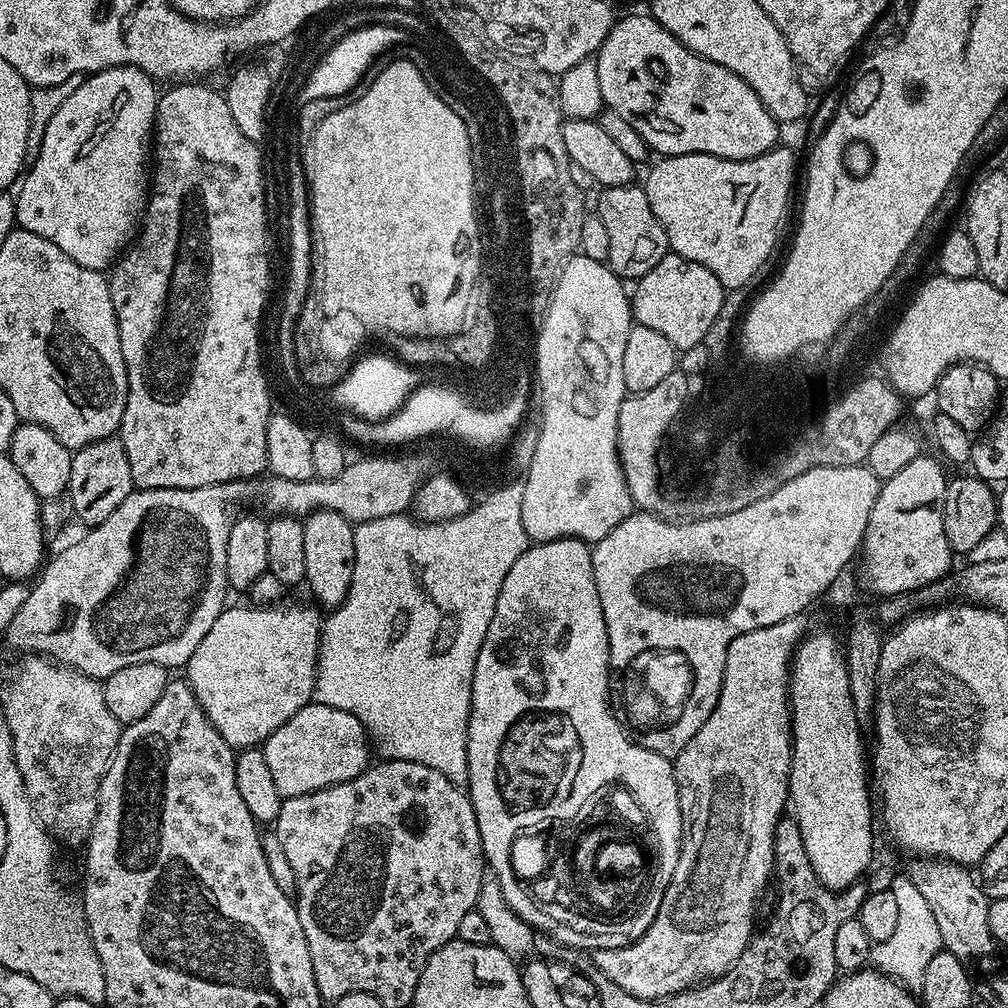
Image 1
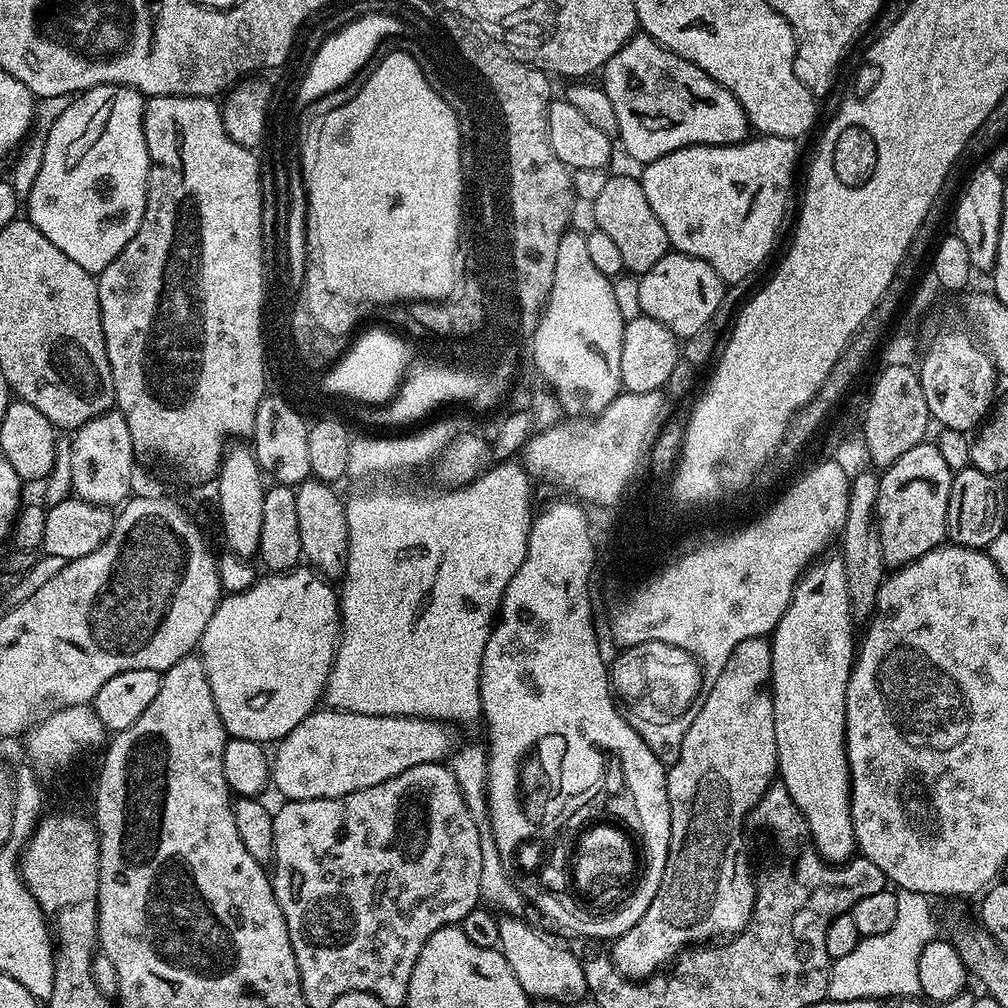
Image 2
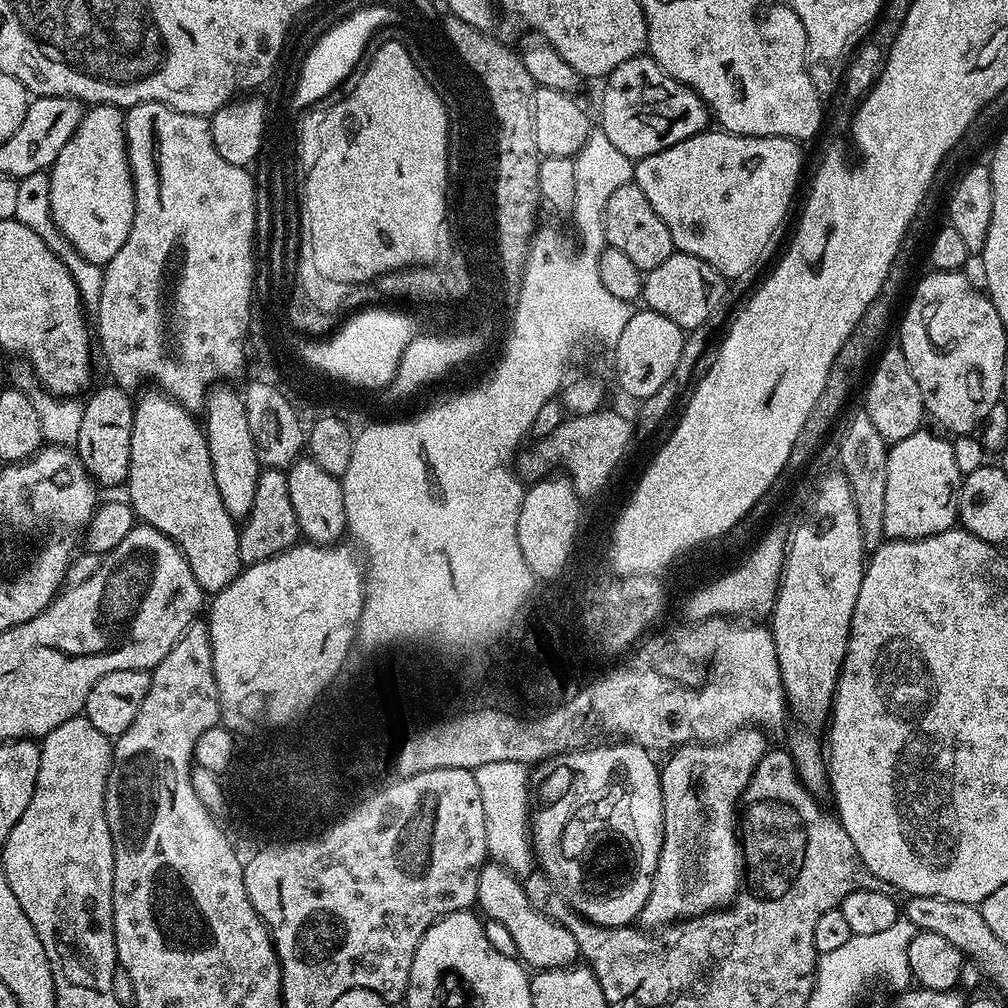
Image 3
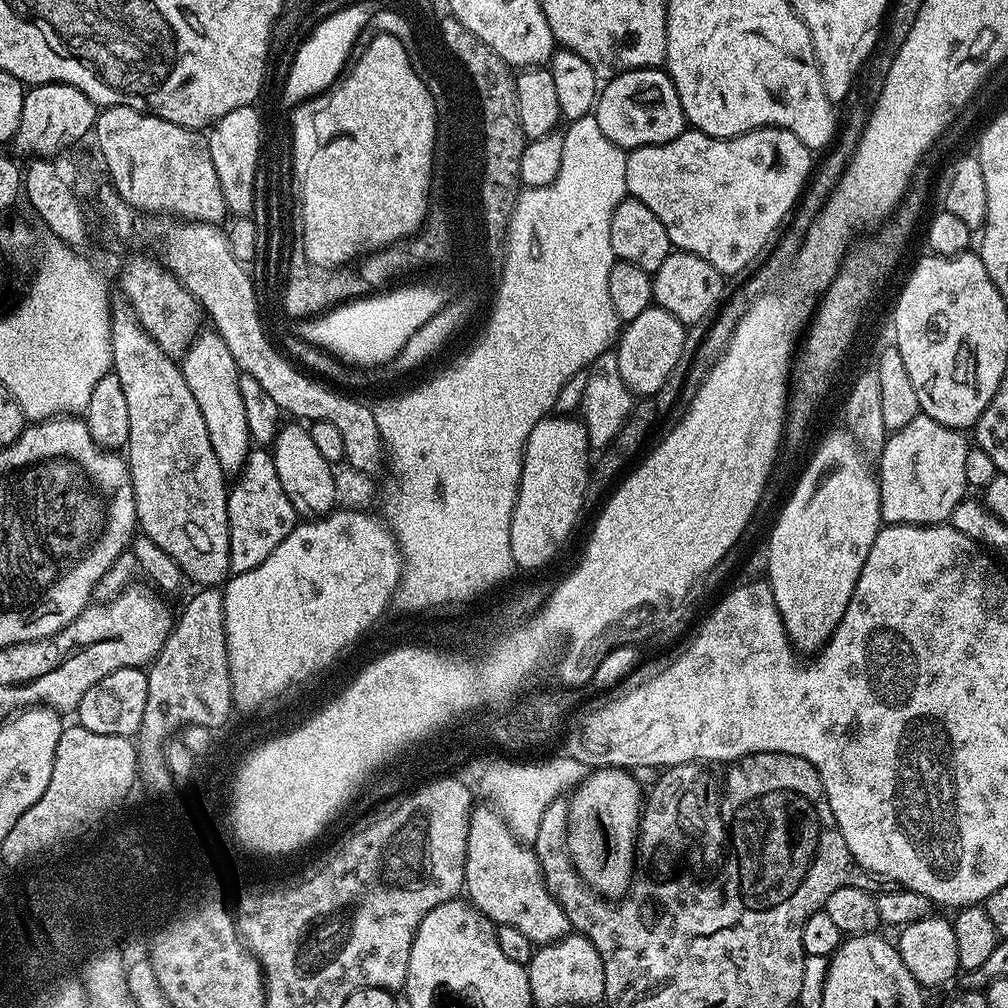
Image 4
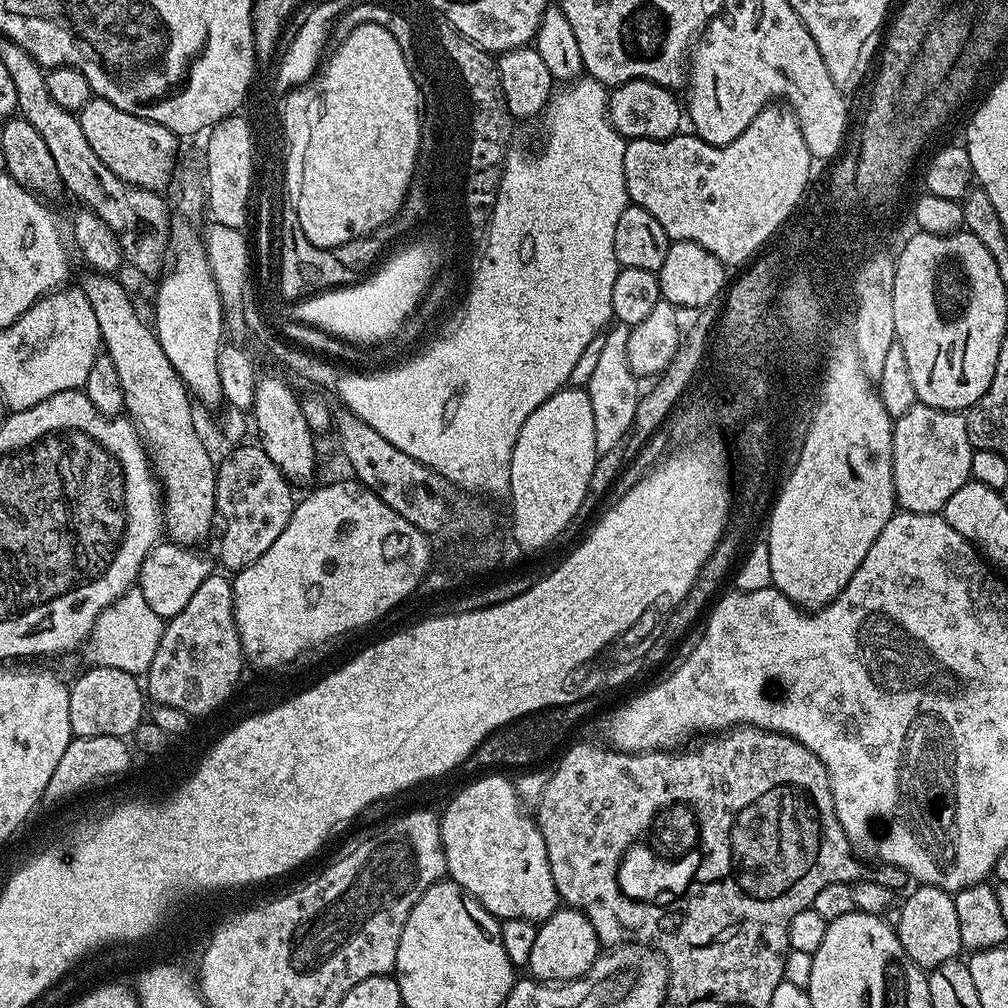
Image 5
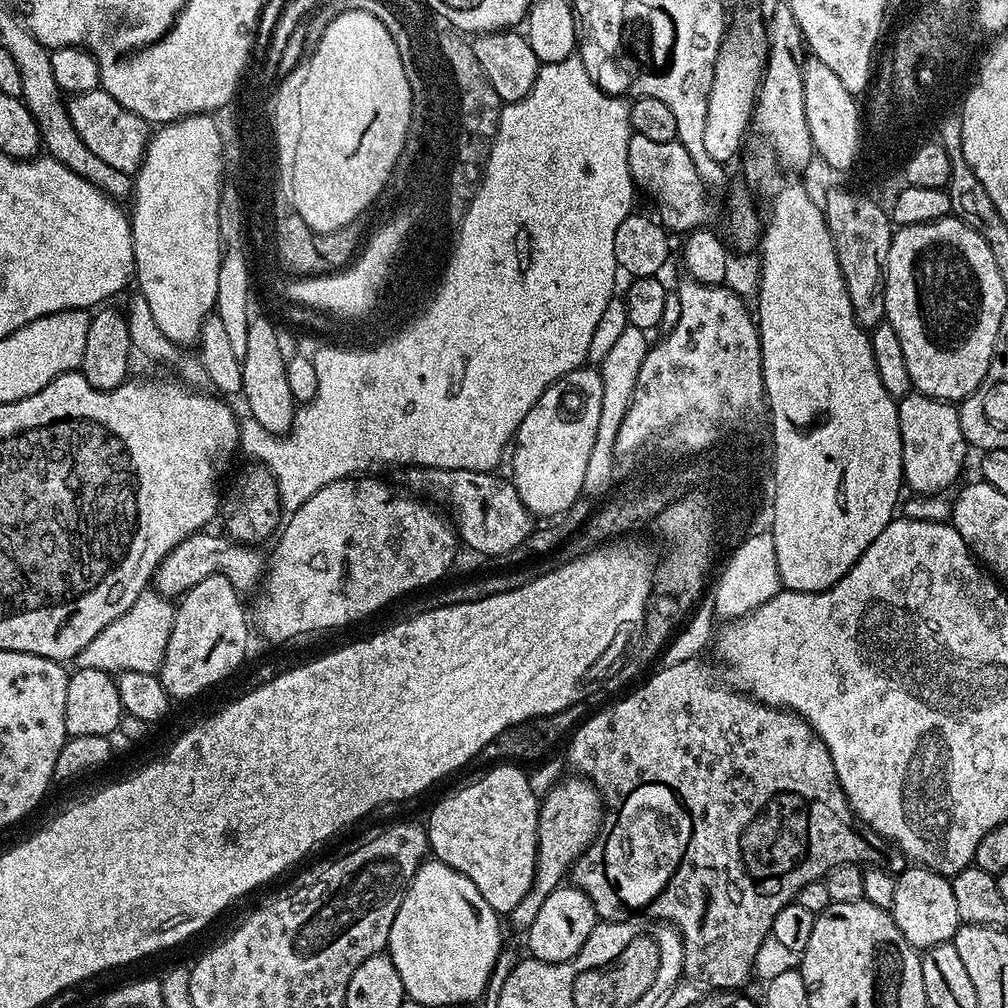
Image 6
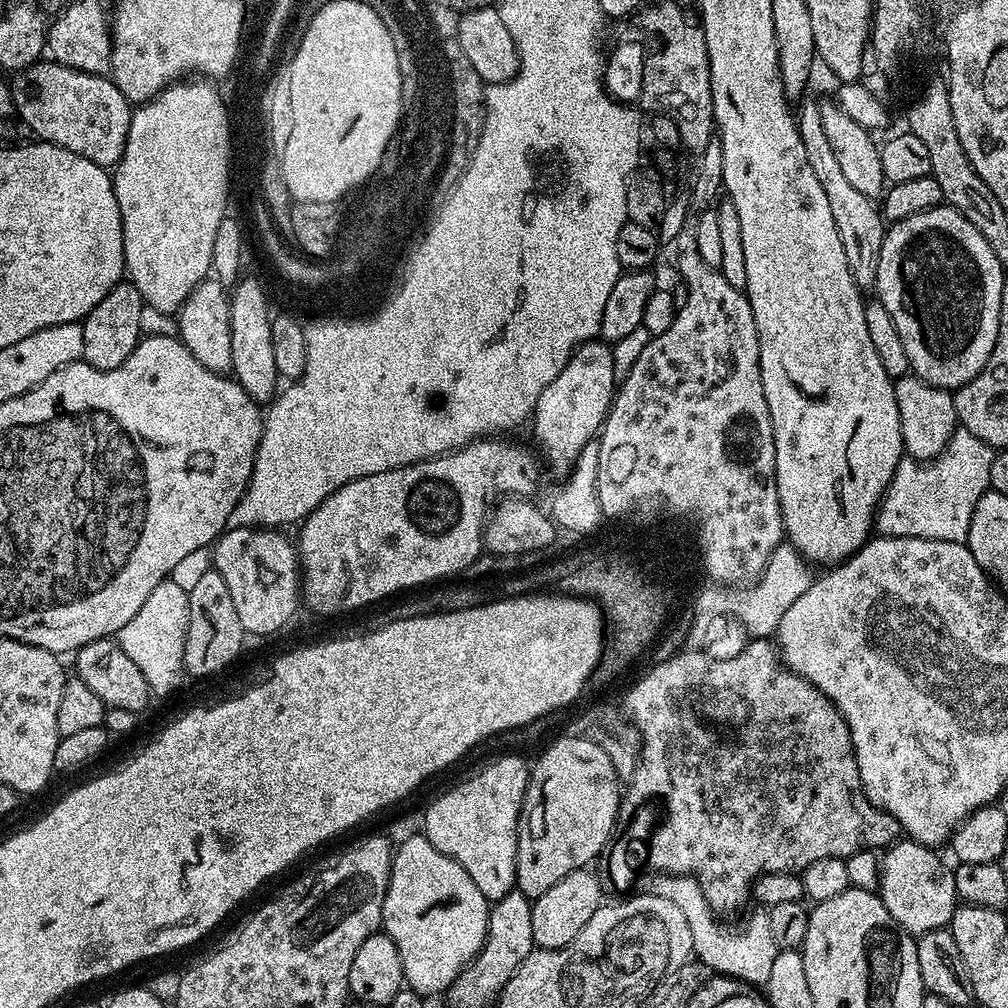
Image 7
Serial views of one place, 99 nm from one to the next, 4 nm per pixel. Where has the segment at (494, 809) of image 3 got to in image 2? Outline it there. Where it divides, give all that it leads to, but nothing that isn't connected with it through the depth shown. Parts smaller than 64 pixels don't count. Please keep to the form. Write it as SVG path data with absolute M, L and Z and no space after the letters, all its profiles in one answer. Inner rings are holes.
M457 747L450 756L450 767L458 786L464 795L466 806L478 826L480 835L480 845L482 846L482 882L480 883L480 899L487 907L505 916L525 915L526 901L524 895L514 886L514 882L509 878L507 870L502 866L500 851L492 833L492 820L488 817L488 794L486 785L488 782L488 761L483 747L480 748L460 748Z

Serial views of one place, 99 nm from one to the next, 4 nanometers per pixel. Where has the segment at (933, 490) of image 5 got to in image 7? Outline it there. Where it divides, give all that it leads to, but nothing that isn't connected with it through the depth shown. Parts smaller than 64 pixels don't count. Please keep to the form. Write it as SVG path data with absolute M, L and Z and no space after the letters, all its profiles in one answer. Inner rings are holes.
M915 374L899 377L894 383L894 398L898 402L898 414L902 422L902 442L905 453L921 462L932 460L950 442L958 427L953 393L947 388L927 384Z

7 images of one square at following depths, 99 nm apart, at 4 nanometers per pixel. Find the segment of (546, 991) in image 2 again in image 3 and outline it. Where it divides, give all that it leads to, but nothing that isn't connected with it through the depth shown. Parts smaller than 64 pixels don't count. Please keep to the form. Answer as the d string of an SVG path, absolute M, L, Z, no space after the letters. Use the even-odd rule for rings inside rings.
M488 862L480 869L476 904L487 919L502 922L502 926L510 930L511 936L514 937L516 956L529 969L567 968L580 960L578 942L574 942L574 934L570 934L570 930L566 930L566 926L562 926L557 920L546 918L538 910L534 910L532 900L526 898L523 883L500 864Z

